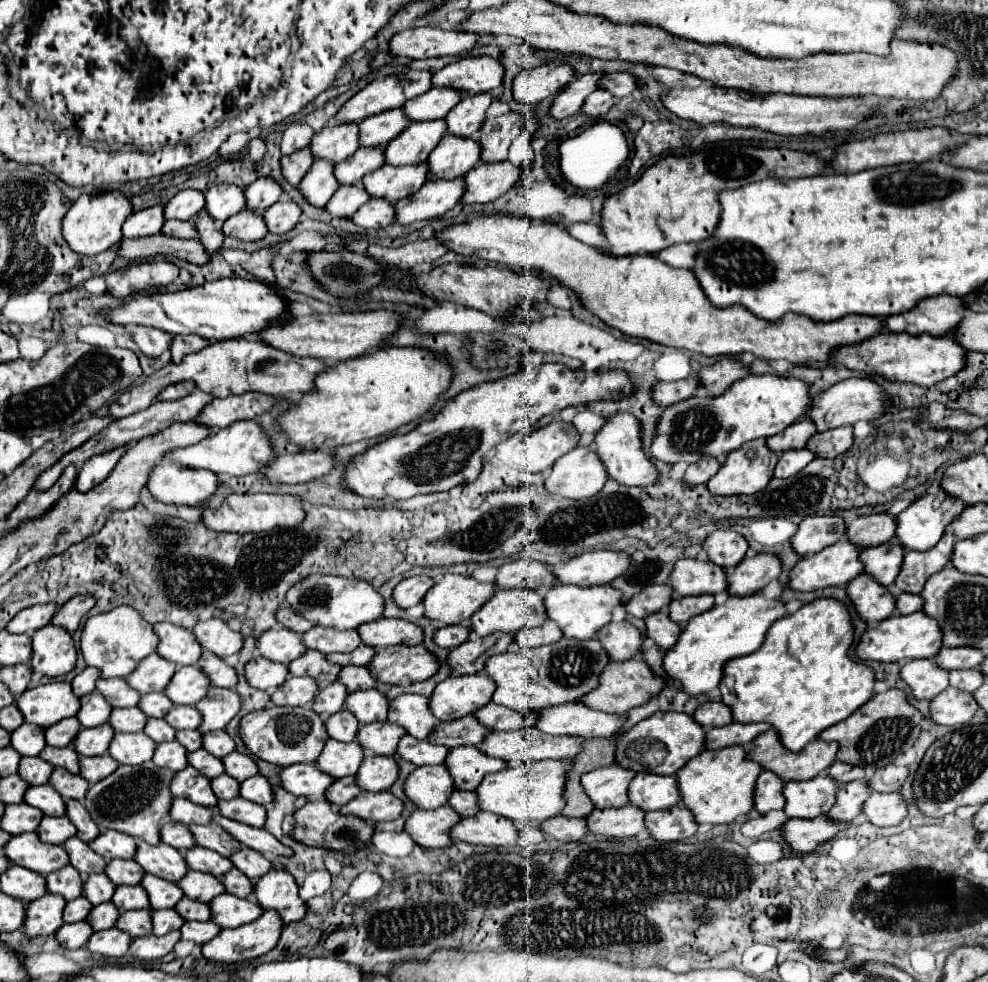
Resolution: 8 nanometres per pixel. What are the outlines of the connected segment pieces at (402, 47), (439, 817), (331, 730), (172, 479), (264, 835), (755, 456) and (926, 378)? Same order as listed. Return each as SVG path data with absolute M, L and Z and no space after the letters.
M410 28L398 32L392 42L390 50L396 56L410 56L410 58L432 58L432 56L458 56L474 50L480 44L492 42L494 36L480 36L472 32L448 32L442 28Z
M440 806L436 810L414 810L404 824L404 832L422 848L444 848L450 846L450 828L460 816L450 810L450 806Z
M342 710L338 714L332 714L330 718L326 718L326 734L328 738L334 738L338 742L350 742L356 738L358 732L358 720L354 718L354 714Z
M162 462L156 466L148 480L148 490L166 504L202 504L218 488L218 476L210 470L184 468L178 464Z
M214 814L214 824L222 826L232 838L236 838L240 844L244 844L246 848L258 850L258 852L272 852L278 856L290 856L292 850L286 848L284 844L280 844L272 834L268 834L264 828L252 828L252 826L244 826L240 822L234 822L230 818L224 818L222 814Z
M766 438L746 442L728 454L728 460L722 464L718 474L708 480L708 488L712 494L720 496L756 494L770 482L768 472L776 460L778 456L766 446Z
M882 332L862 344L844 346L834 354L836 364L844 364L850 370L880 374L890 382L910 382L918 386L932 386L946 380L966 364L966 350L950 336L930 336L930 334L904 334L904 332Z

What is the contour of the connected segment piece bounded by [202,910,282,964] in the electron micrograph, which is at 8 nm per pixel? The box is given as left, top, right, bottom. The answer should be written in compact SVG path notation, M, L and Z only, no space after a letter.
M264 910L254 922L242 924L238 928L222 928L218 936L202 944L202 956L210 962L234 964L234 950L242 954L240 960L252 960L256 956L272 950L280 938L282 920L276 910Z

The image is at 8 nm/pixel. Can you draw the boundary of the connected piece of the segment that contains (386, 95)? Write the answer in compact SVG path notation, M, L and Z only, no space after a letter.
M410 72L410 80L400 80L398 76L386 76L384 80L370 82L364 90L352 96L340 112L334 116L338 124L362 122L368 116L400 108L406 100L424 94L432 88L430 72Z

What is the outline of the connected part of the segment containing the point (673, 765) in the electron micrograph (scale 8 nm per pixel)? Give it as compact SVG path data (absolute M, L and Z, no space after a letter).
M656 712L646 720L634 724L616 740L616 764L632 772L650 772L674 776L688 760L704 750L704 730L692 716L682 712Z

